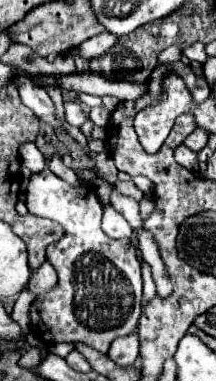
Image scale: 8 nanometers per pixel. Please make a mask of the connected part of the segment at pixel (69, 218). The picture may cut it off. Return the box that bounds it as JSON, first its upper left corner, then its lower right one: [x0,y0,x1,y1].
[27,168,141,354]

